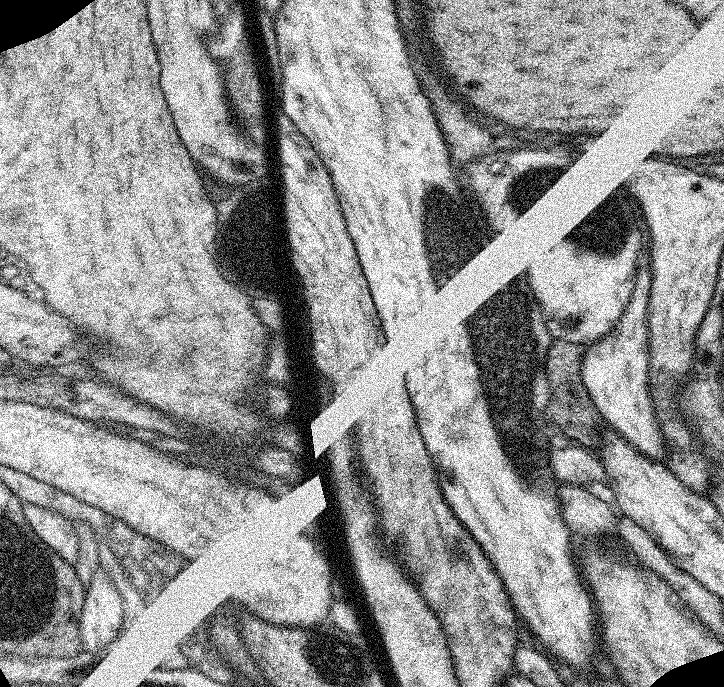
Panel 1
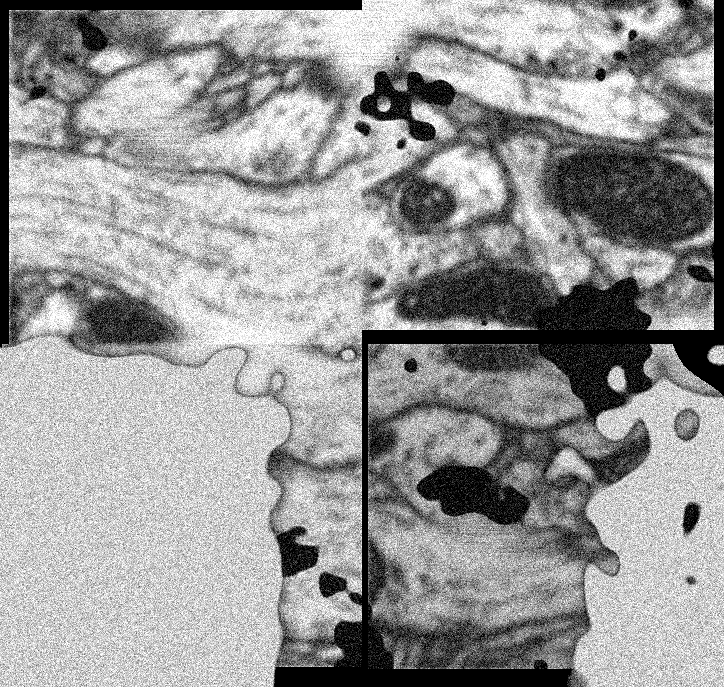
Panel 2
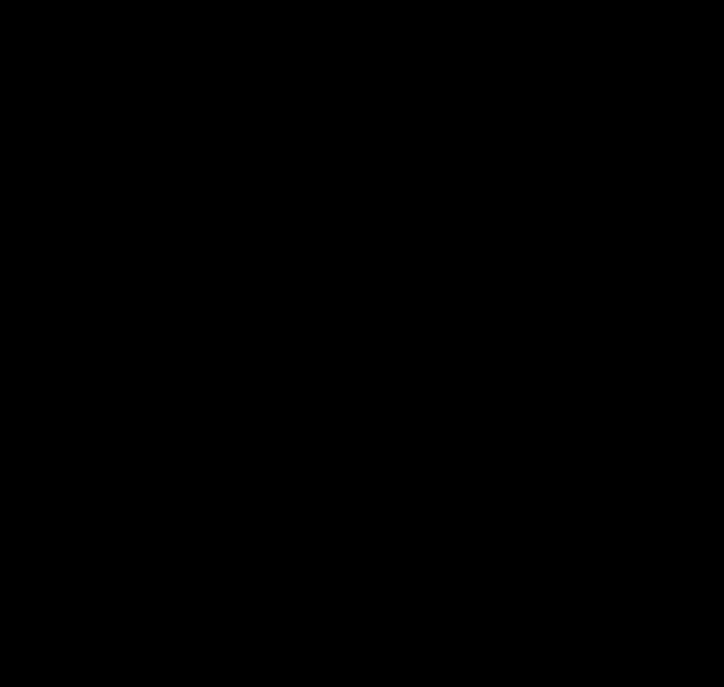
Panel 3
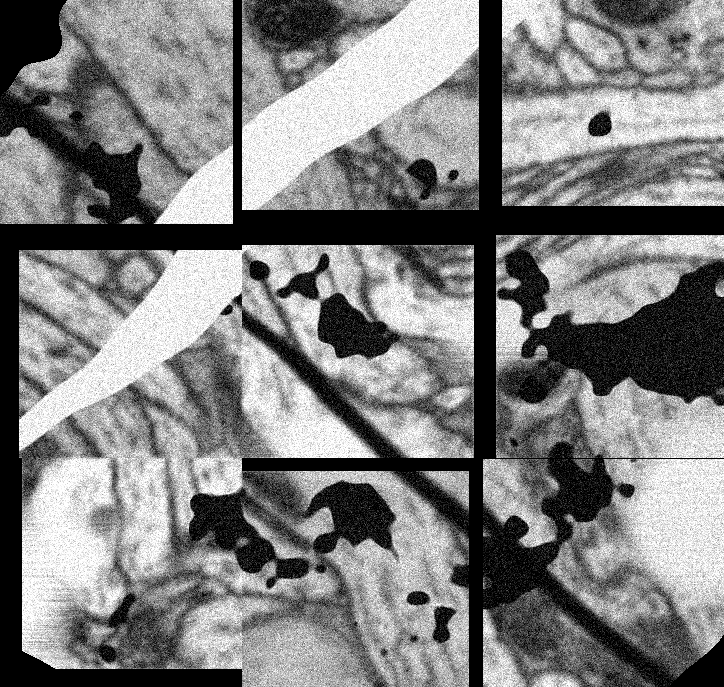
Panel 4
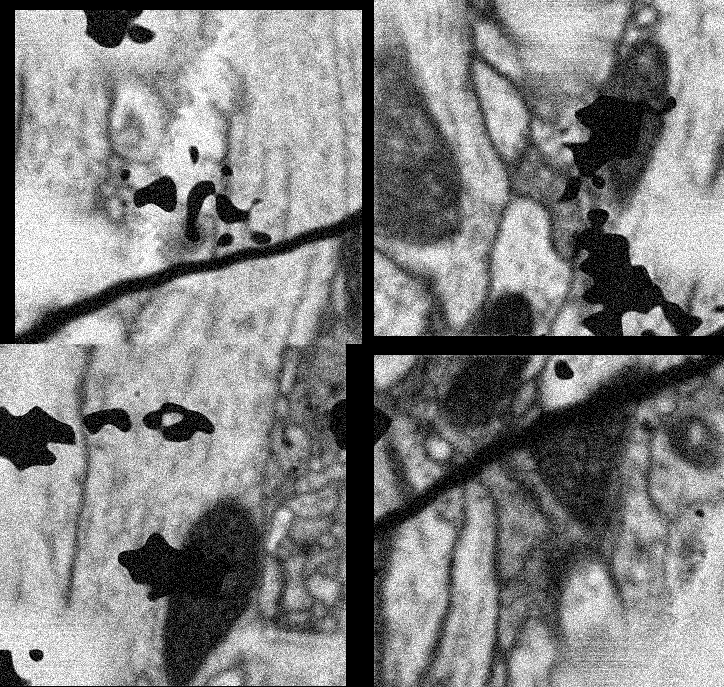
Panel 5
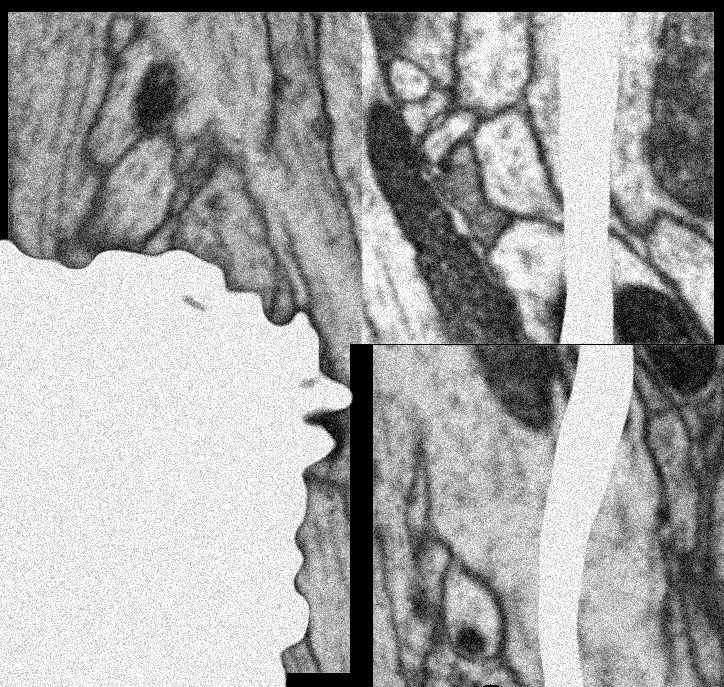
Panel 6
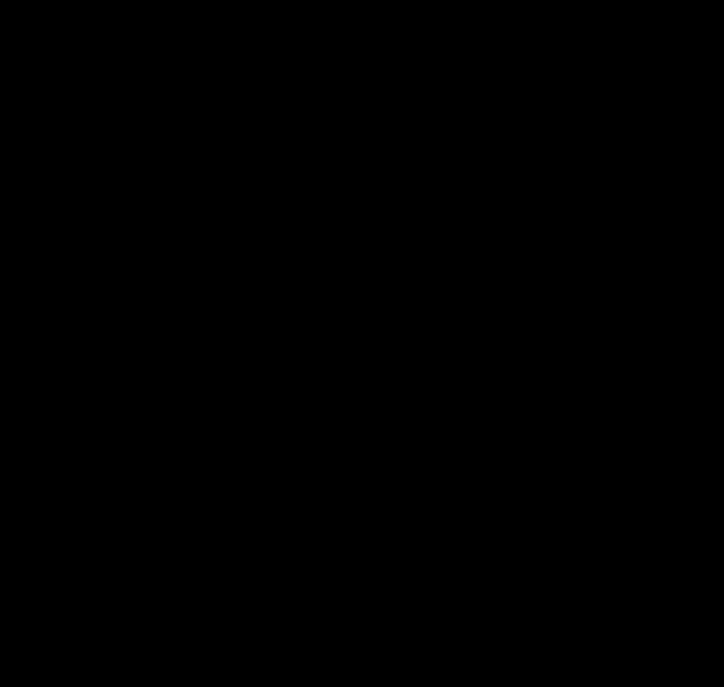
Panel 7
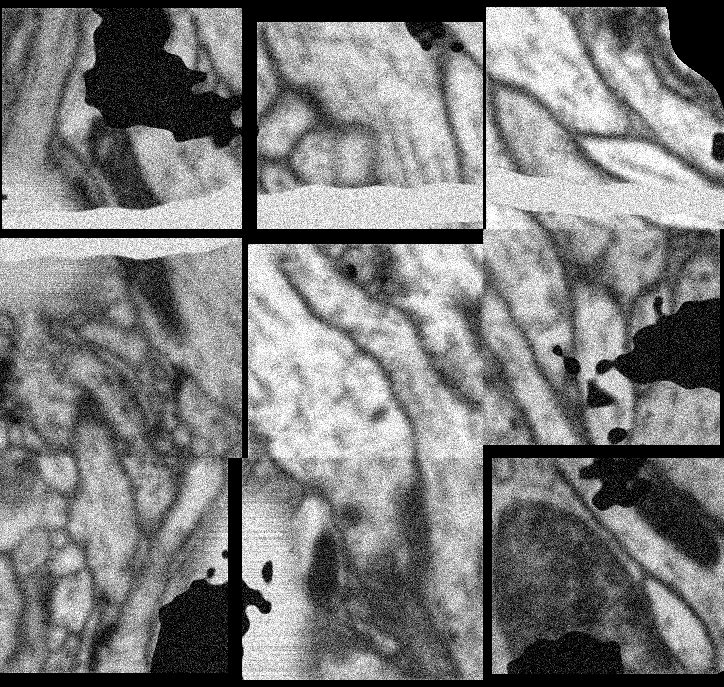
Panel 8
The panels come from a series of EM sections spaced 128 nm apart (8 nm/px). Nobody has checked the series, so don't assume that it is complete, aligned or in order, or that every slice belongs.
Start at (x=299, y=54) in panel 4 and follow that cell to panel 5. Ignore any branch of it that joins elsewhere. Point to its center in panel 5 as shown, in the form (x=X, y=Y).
(x=136, y=130)

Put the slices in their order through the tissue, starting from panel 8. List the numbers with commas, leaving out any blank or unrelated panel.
8, 4, 1, 6, 5, 2

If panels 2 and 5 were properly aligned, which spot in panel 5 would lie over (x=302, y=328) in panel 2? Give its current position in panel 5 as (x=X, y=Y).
(x=353, y=105)

